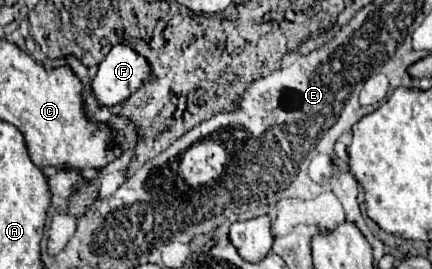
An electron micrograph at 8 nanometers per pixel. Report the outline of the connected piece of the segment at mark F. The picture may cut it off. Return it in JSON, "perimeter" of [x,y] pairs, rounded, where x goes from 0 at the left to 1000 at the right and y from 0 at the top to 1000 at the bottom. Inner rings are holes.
{"perimeter":[[[266,167],[215,286],[215,338],[234,390],[275,390],[350,279],[350,242],[299,167]]]}

